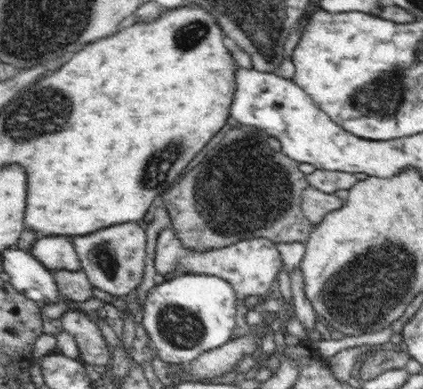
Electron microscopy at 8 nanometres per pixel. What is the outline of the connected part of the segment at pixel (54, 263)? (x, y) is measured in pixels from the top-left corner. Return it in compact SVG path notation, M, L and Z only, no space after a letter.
M41 235L32 244L31 252L44 267L51 271L65 269L75 272L81 270L79 256L72 244L71 237L67 237L67 235L63 235L63 237Z

